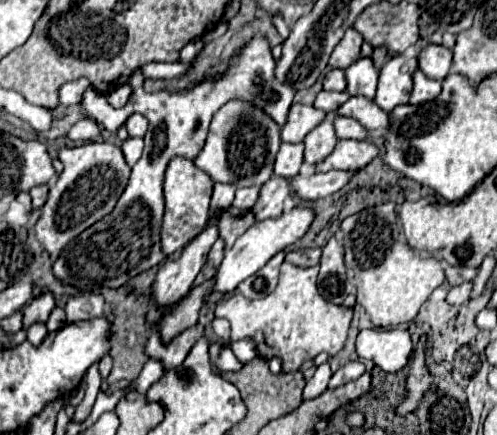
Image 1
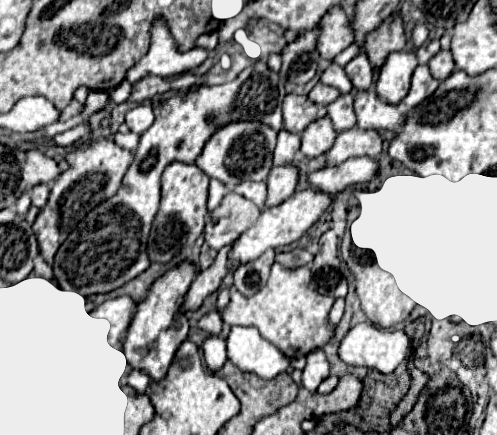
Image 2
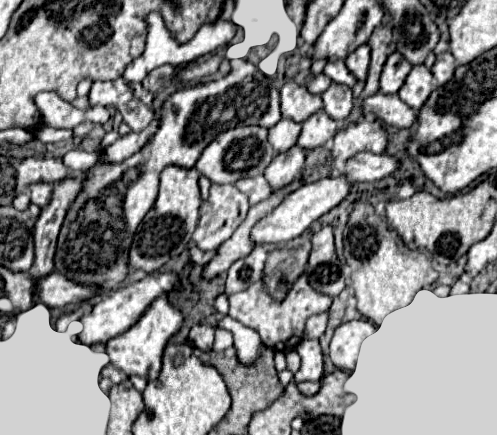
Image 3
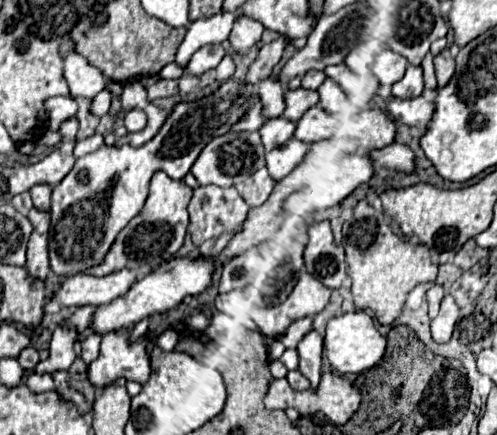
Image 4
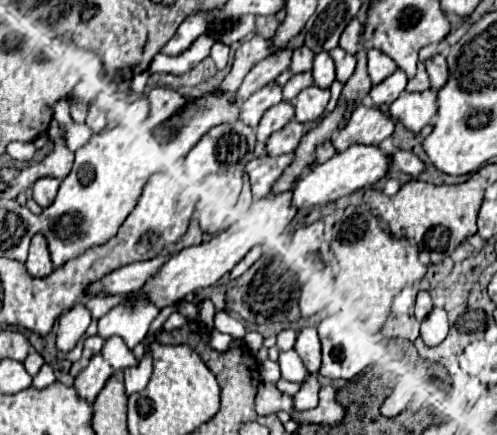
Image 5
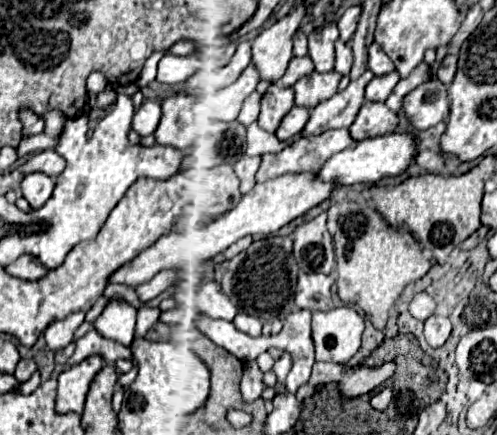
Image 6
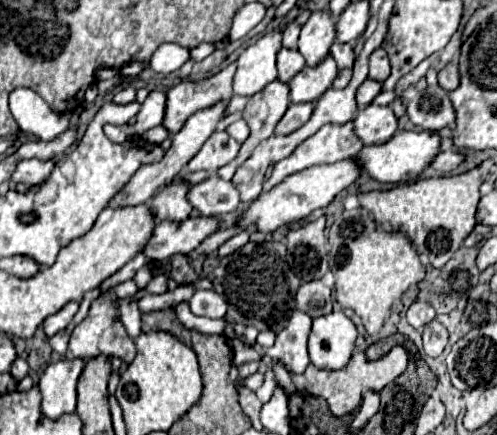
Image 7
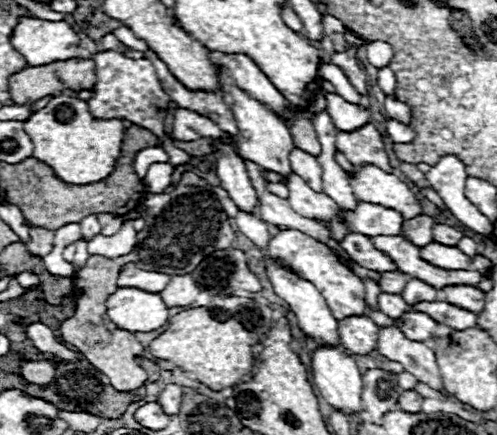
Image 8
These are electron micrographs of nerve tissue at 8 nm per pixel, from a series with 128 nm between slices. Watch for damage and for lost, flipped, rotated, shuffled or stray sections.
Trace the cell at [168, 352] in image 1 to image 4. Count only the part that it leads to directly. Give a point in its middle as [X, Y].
[120, 358]

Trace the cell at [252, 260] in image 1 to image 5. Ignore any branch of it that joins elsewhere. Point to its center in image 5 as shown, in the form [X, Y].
[363, 165]

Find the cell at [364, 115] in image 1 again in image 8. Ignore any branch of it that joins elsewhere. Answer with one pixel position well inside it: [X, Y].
[380, 394]

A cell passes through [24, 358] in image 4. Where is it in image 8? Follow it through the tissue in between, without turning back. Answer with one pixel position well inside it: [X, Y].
[66, 5]

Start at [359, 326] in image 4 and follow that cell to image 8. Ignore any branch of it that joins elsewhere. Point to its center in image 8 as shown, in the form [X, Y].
[133, 311]

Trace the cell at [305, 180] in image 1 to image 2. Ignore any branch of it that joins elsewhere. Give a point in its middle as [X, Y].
[350, 173]

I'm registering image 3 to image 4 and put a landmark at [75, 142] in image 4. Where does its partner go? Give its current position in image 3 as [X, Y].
[78, 138]

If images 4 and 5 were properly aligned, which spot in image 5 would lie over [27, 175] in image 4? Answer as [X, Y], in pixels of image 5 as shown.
[34, 175]

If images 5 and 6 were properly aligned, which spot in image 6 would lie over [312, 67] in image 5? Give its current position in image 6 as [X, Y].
[317, 64]

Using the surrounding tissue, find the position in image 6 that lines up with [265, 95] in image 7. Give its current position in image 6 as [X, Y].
[266, 88]

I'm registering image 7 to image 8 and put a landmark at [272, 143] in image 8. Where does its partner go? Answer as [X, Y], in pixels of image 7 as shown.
[177, 185]

